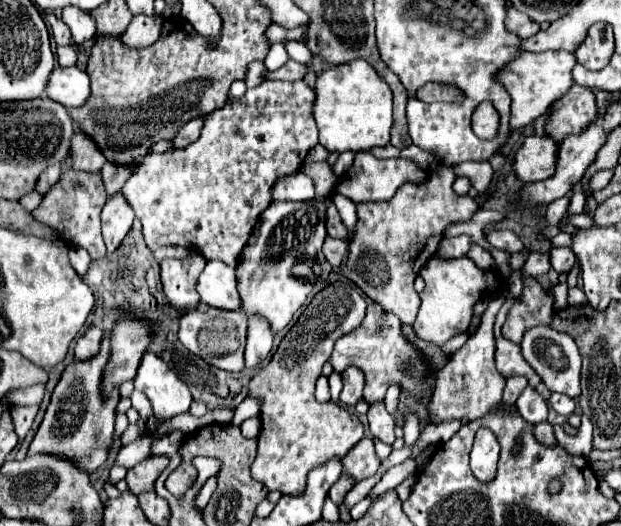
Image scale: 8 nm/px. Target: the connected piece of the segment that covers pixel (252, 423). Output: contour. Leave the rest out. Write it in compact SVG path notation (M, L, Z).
M258 417L246 419L246 421L240 425L240 429L242 429L242 435L244 435L244 437L256 439L256 435L258 435L258 431L260 431L260 421L258 421Z

